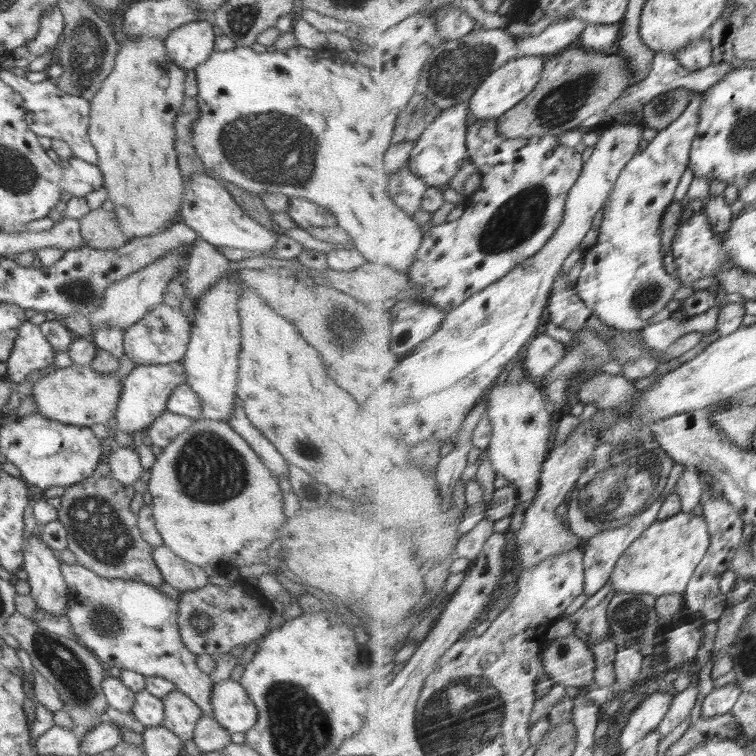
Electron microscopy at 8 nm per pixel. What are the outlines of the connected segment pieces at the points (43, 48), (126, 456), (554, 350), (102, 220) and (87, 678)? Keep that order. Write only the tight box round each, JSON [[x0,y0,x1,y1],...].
[[27,6,64,58],[107,445,144,486],[524,331,568,378],[79,207,129,249],[2,611,110,736]]

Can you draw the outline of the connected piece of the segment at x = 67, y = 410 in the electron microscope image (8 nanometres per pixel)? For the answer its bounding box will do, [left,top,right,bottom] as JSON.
[28,363,123,427]

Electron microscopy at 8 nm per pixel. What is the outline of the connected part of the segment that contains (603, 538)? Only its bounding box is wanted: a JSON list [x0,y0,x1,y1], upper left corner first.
[584,498,668,596]

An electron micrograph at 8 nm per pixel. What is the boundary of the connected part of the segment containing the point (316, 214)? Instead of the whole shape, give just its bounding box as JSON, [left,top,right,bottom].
[287,197,337,229]

